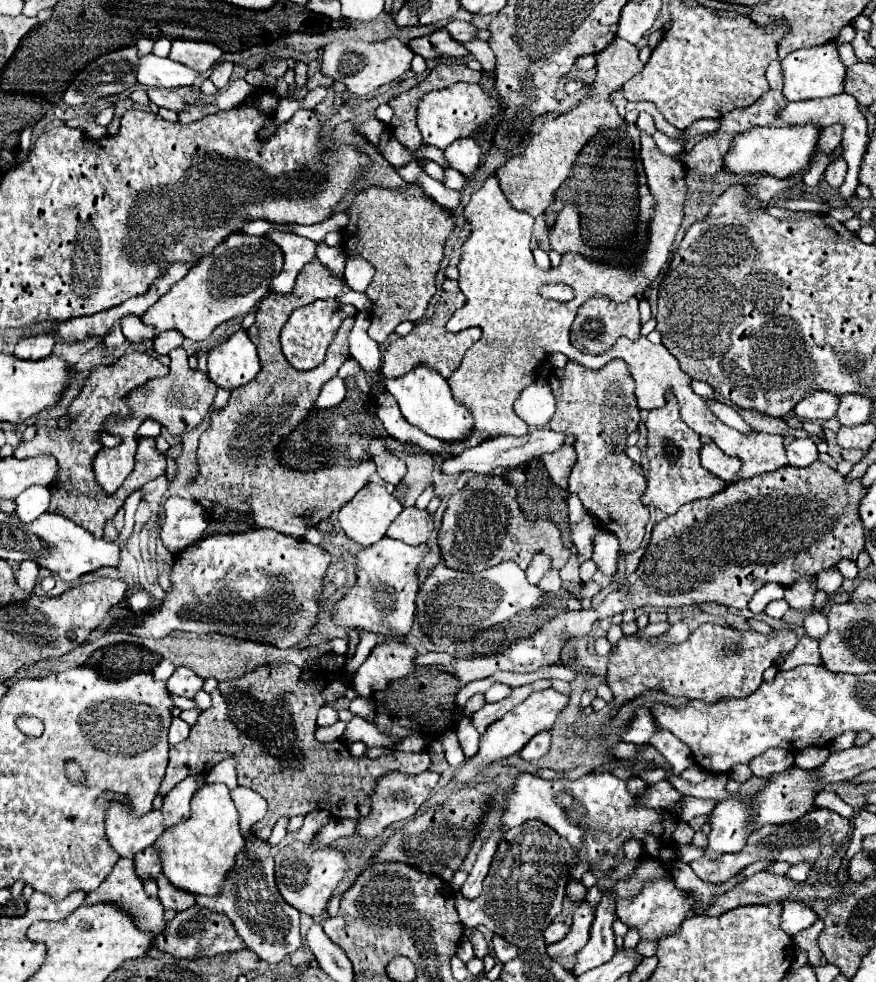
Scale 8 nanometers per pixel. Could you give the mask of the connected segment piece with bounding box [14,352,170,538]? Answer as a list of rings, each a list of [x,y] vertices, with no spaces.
[[[128,352],[122,358],[118,358],[112,366],[100,366],[90,374],[84,390],[80,392],[80,396],[68,408],[68,414],[74,418],[70,428],[58,430],[58,428],[40,426],[36,436],[30,442],[18,444],[18,448],[14,450],[16,458],[20,458],[20,454],[54,454],[54,458],[58,460],[60,472],[56,476],[56,482],[50,486],[52,500],[50,500],[48,512],[72,518],[72,522],[80,524],[82,528],[86,528],[96,538],[102,538],[104,524],[116,516],[116,512],[122,508],[124,500],[132,492],[140,490],[146,482],[164,474],[166,456],[156,450],[154,438],[144,438],[144,440],[138,442],[136,466],[134,466],[132,474],[124,480],[124,484],[114,494],[106,494],[102,490],[102,486],[94,480],[92,460],[94,460],[94,454],[102,448],[100,434],[102,434],[102,428],[104,428],[104,422],[108,420],[108,416],[120,418],[122,410],[126,412],[126,408],[124,408],[126,394],[144,386],[152,378],[166,376],[168,372],[170,372],[168,366],[158,362],[154,356],[150,356],[146,352]]]

